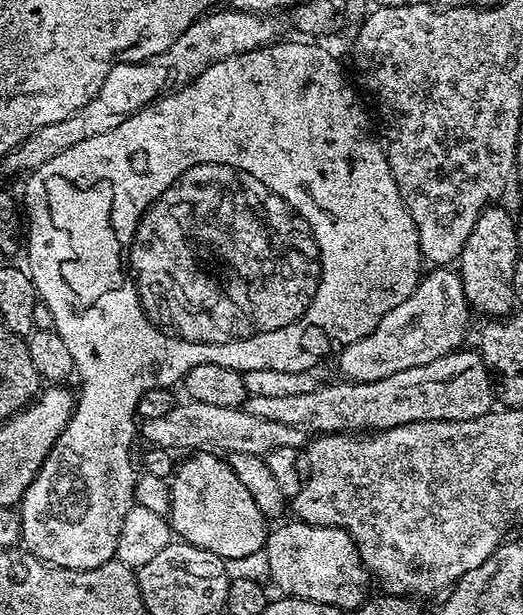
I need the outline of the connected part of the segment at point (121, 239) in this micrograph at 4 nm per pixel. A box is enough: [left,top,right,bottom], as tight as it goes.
[19,41,423,571]

